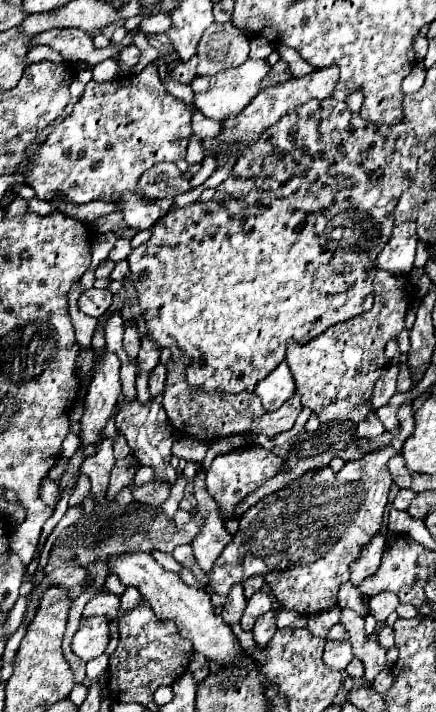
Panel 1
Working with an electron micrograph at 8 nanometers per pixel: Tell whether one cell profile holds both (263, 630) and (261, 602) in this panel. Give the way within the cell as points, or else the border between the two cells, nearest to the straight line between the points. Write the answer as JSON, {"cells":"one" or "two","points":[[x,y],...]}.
{"cells":"two","points":[[251,631],[253,629],[254,623],[256,622],[256,619],[259,619],[261,616],[264,616],[265,614],[267,614],[268,611],[275,609]]}

